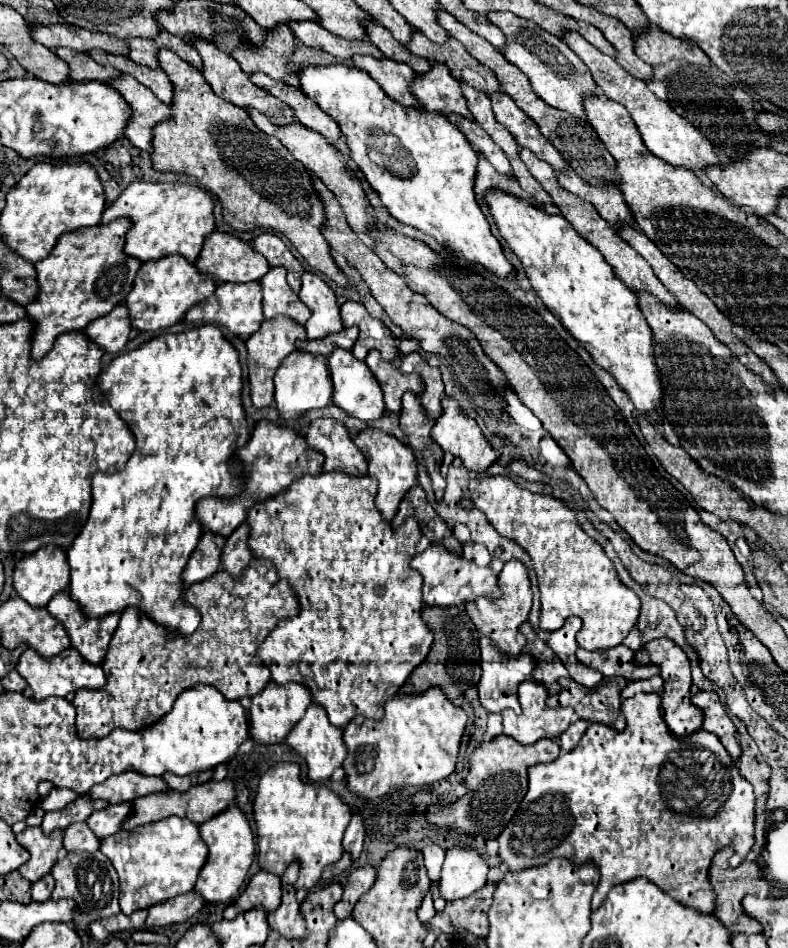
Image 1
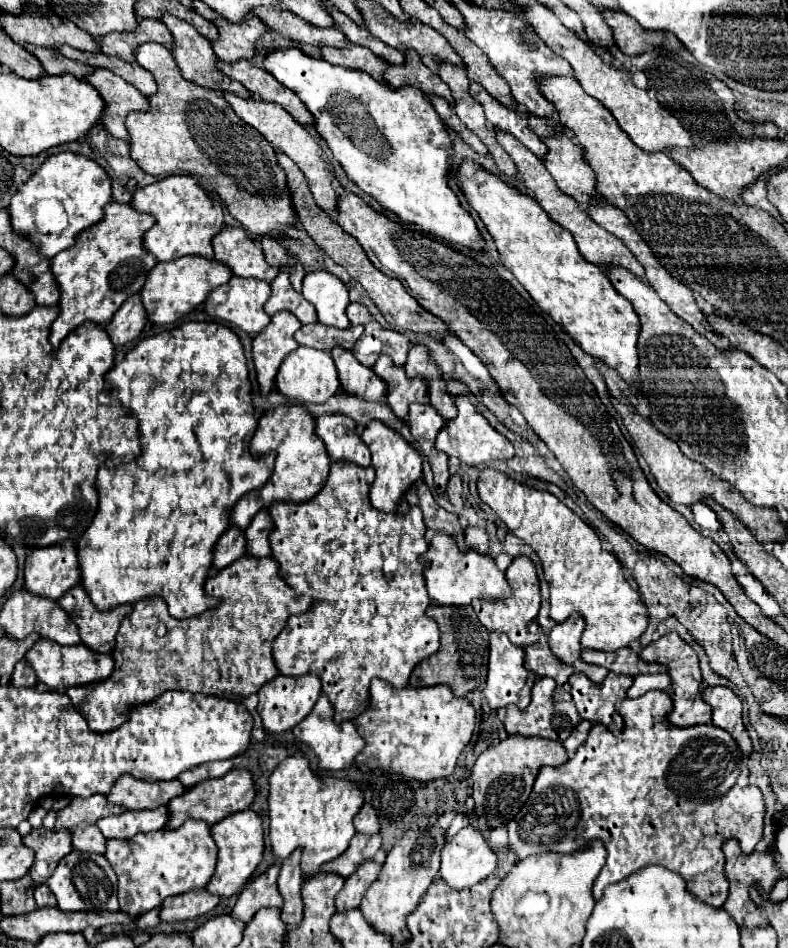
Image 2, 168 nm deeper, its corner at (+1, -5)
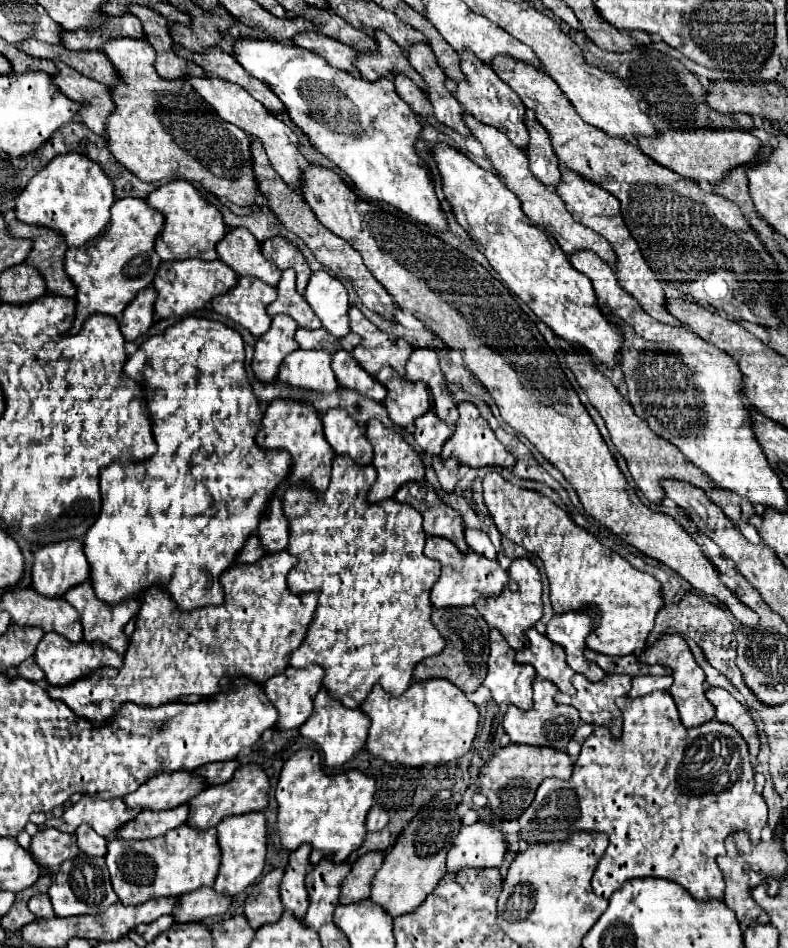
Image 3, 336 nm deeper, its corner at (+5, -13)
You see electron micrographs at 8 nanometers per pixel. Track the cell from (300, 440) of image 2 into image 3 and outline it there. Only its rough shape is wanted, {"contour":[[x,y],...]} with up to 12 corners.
{"contour":[[273,400],[257,444],[287,450],[287,484],[327,490],[335,452],[313,406]]}

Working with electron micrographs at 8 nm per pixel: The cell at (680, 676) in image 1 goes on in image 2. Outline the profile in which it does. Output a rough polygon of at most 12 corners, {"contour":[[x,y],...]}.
{"contour":[[667,634],[653,644],[653,662],[671,674],[675,710],[669,722],[711,722],[703,702],[695,650]]}

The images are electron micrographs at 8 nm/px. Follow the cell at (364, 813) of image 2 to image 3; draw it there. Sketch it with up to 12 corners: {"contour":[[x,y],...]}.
{"contour":[[373,804],[365,828],[369,832],[383,830],[389,822],[387,812]]}

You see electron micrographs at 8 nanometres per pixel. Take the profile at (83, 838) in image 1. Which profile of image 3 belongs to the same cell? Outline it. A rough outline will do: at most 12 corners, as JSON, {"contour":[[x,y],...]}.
{"contour":[[83,824],[75,832],[83,854],[105,856],[107,840],[91,826]]}

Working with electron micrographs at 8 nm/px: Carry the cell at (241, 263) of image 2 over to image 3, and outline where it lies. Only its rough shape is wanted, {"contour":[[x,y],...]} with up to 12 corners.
{"contour":[[247,228],[229,230],[217,256],[237,276],[277,286],[281,270],[263,258]]}

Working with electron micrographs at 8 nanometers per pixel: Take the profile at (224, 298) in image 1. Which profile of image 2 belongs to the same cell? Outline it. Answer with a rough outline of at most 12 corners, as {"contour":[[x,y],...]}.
{"contour":[[233,276],[215,288],[204,310],[259,334],[269,316],[271,286]]}

